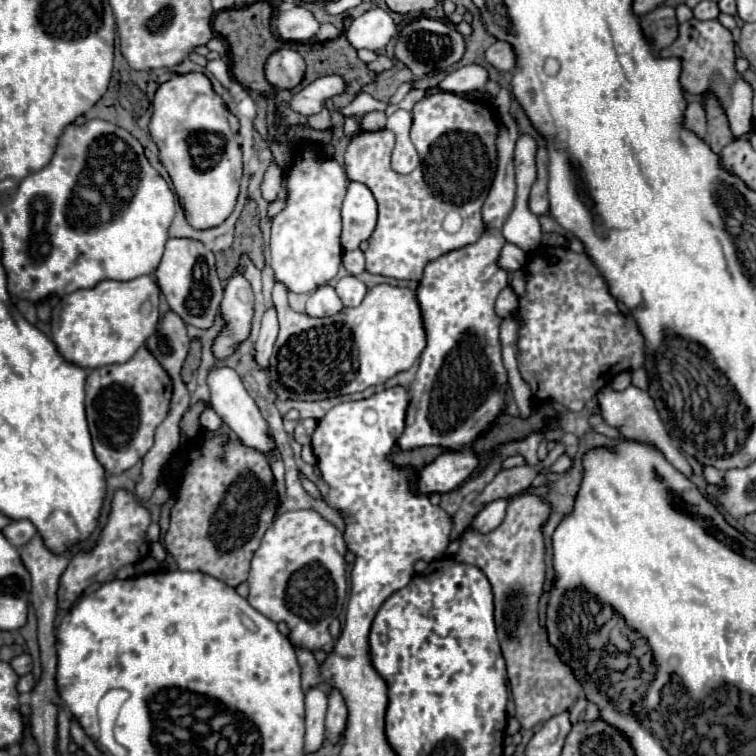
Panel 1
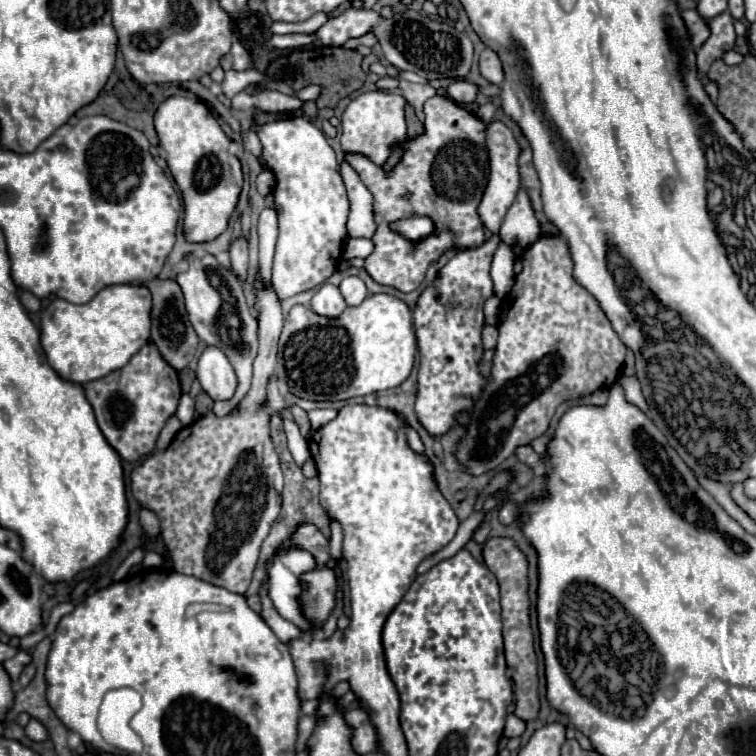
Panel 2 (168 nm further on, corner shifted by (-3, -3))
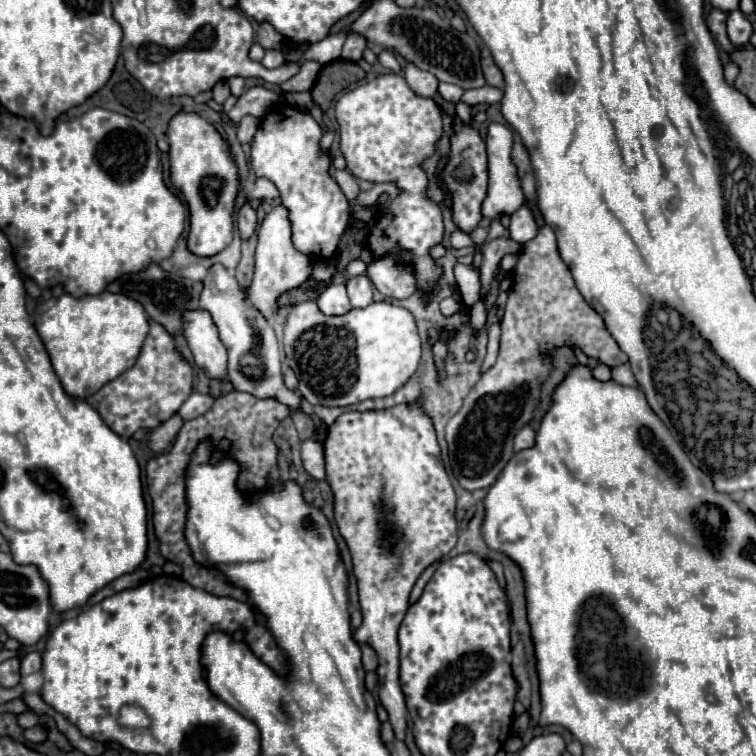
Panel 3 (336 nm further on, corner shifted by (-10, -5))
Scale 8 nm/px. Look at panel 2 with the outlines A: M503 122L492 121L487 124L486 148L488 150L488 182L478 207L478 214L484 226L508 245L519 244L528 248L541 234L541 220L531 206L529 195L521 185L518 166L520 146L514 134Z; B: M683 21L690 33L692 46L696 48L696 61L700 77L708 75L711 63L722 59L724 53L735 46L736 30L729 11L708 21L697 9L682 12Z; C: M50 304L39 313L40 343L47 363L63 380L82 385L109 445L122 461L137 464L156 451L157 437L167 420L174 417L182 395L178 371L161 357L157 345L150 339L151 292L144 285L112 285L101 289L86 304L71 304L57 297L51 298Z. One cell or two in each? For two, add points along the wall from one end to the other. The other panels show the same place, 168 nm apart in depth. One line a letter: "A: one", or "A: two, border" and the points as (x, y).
A: two, border (522, 187), (506, 211), (500, 223), (498, 233)
B: two, border (709, 21), (708, 37), (696, 49)
C: two, border (150, 339), (124, 365), (97, 379), (86, 381), (82, 385)

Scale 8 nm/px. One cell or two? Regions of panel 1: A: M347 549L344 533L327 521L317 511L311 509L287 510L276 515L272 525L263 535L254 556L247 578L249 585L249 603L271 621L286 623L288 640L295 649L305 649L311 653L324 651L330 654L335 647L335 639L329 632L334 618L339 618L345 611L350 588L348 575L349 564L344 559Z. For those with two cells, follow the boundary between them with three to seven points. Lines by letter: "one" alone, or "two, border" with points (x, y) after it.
A: one

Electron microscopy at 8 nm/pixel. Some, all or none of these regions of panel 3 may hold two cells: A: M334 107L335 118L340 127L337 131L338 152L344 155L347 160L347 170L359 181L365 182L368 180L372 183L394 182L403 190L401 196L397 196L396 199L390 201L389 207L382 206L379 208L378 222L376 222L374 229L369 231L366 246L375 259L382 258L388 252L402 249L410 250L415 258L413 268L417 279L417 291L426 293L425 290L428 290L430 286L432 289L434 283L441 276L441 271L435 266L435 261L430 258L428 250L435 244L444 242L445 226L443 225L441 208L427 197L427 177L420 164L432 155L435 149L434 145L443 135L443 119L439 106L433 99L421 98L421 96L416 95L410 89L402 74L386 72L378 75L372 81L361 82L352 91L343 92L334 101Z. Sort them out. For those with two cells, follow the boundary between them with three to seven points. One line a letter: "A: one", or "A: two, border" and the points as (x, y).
A: one

